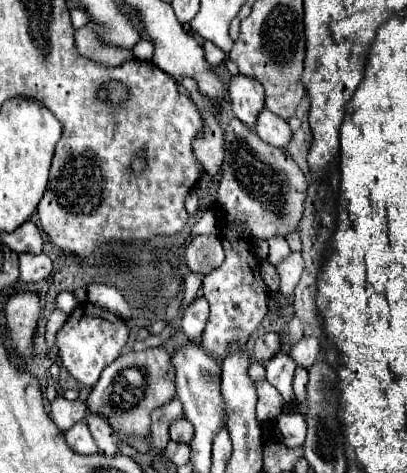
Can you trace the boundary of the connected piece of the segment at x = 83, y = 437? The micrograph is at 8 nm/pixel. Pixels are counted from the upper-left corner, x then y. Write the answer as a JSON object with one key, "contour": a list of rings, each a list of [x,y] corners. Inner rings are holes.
{"contour":[[[85,420],[71,426],[65,432],[65,440],[67,440],[69,448],[79,452],[79,454],[97,454],[97,446],[95,446],[95,442],[91,438],[91,432],[89,432],[89,426],[87,426]]]}

